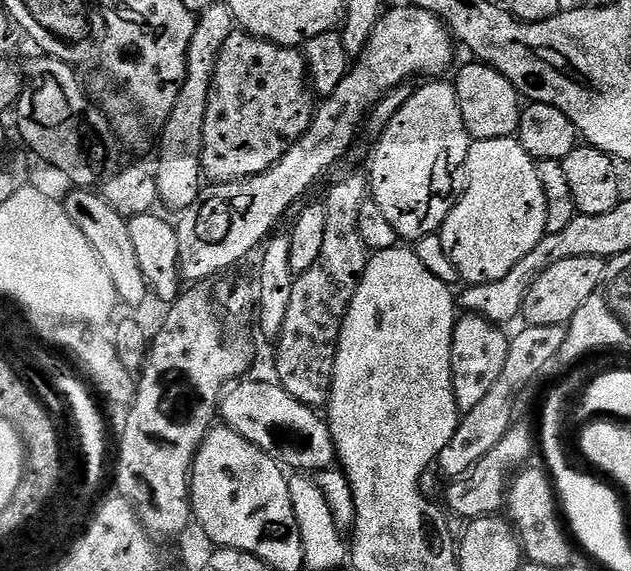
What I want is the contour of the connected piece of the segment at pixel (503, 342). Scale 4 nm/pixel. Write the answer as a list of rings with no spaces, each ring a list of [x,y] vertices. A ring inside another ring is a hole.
[[[465,313],[458,318],[457,327],[453,330],[451,345],[451,365],[453,366],[453,392],[458,408],[462,412],[474,409],[479,401],[490,392],[495,381],[503,372],[507,361],[510,336],[504,335],[498,324],[485,319],[481,315]]]

